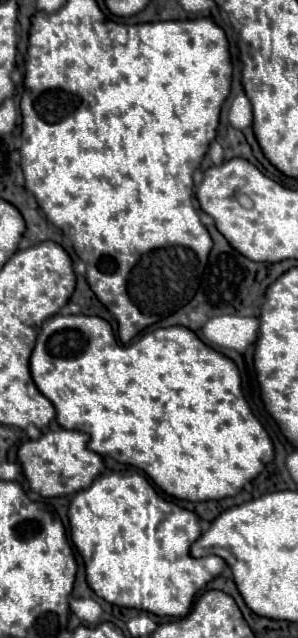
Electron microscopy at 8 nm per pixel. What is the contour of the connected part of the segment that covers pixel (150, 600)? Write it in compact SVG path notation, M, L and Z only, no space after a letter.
M120 470L98 476L90 488L80 490L68 508L70 538L80 552L86 568L88 586L106 602L144 610L156 616L186 616L194 596L216 576L222 574L226 562L218 556L192 558L188 548L200 536L200 520L194 512L188 512L174 502L168 502L156 494L148 478L138 470Z

